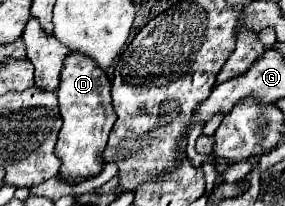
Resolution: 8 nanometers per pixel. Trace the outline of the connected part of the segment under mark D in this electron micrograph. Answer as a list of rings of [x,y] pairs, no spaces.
[[[70,52],[64,60],[58,88],[60,116],[64,120],[56,142],[56,156],[62,166],[58,176],[62,180],[88,180],[102,172],[104,168],[104,148],[108,144],[108,134],[116,122],[116,112],[110,100],[110,80],[88,56]]]

